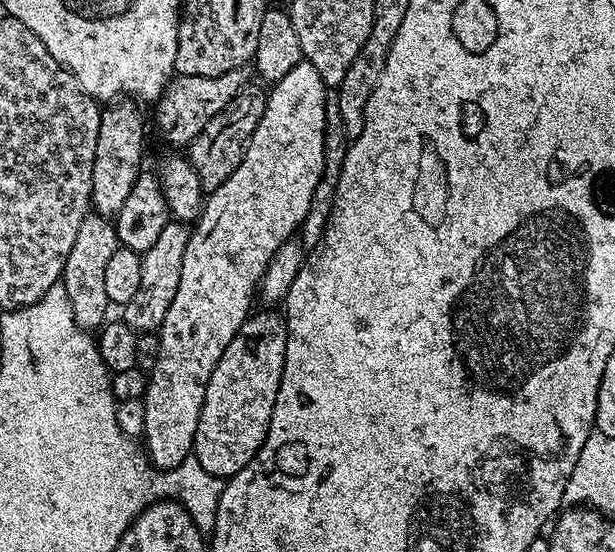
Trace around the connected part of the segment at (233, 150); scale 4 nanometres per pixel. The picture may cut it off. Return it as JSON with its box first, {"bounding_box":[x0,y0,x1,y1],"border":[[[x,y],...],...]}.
{"bounding_box":[188,81,268,192],"border":[[[254,81],[247,82],[240,93],[236,93],[236,97],[232,97],[232,101],[228,101],[228,105],[224,105],[224,109],[220,109],[212,121],[208,121],[208,125],[204,125],[204,129],[200,129],[200,133],[188,145],[188,158],[192,169],[196,169],[196,177],[200,177],[203,192],[220,189],[220,185],[224,185],[224,181],[236,173],[236,165],[240,165],[252,133],[256,125],[260,125],[260,117],[264,117],[268,91],[265,86],[257,85],[262,86]]]}

